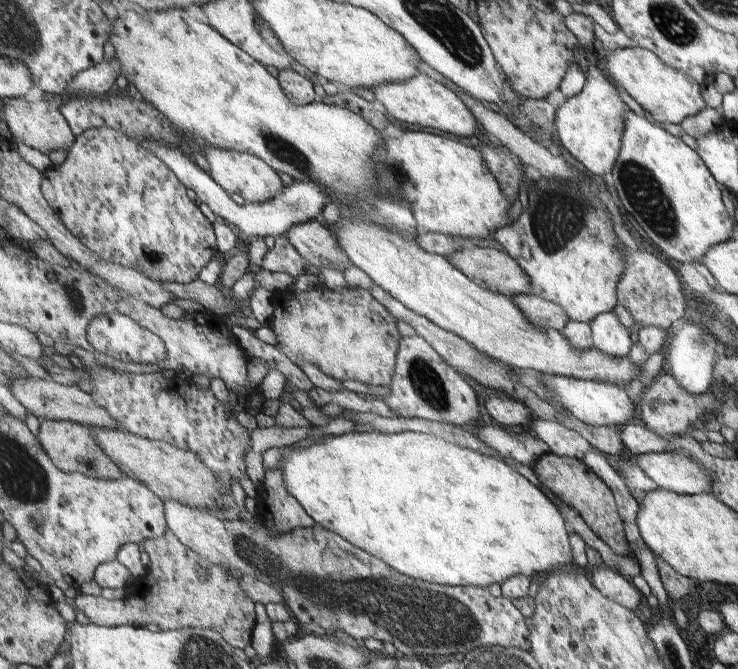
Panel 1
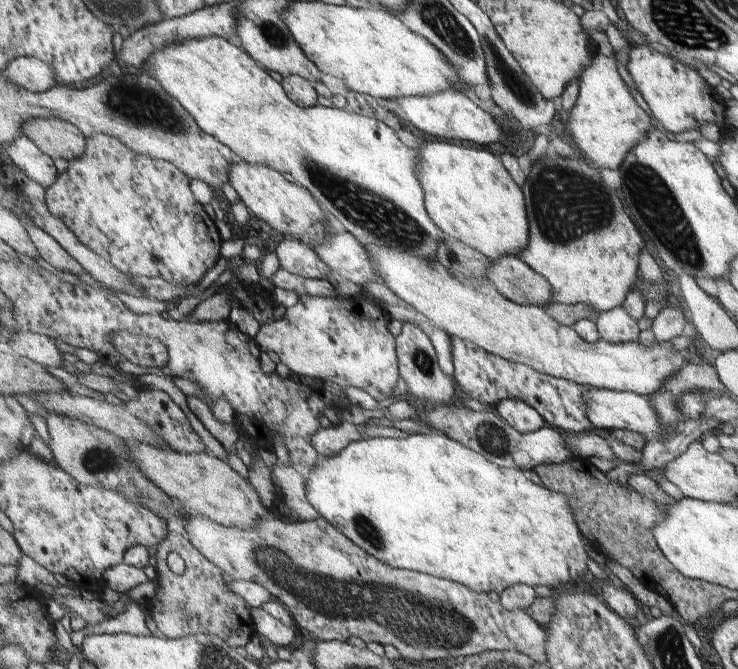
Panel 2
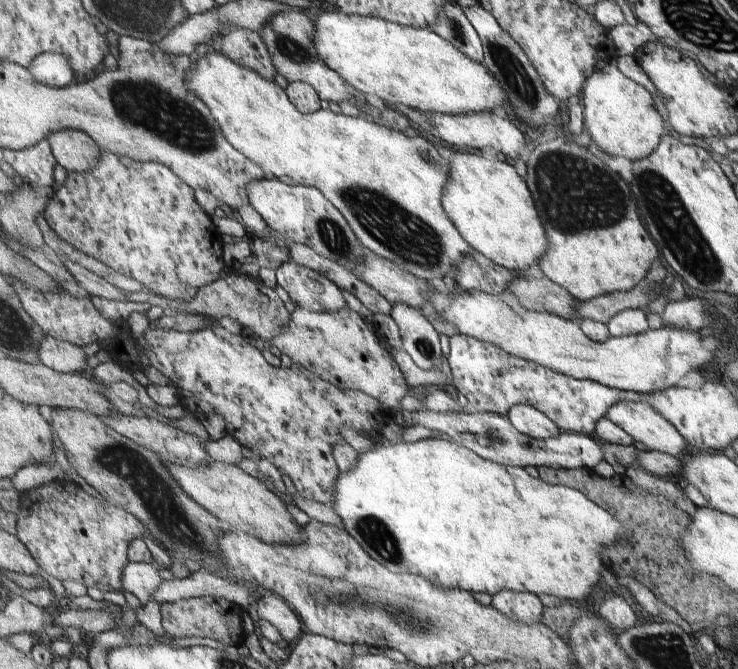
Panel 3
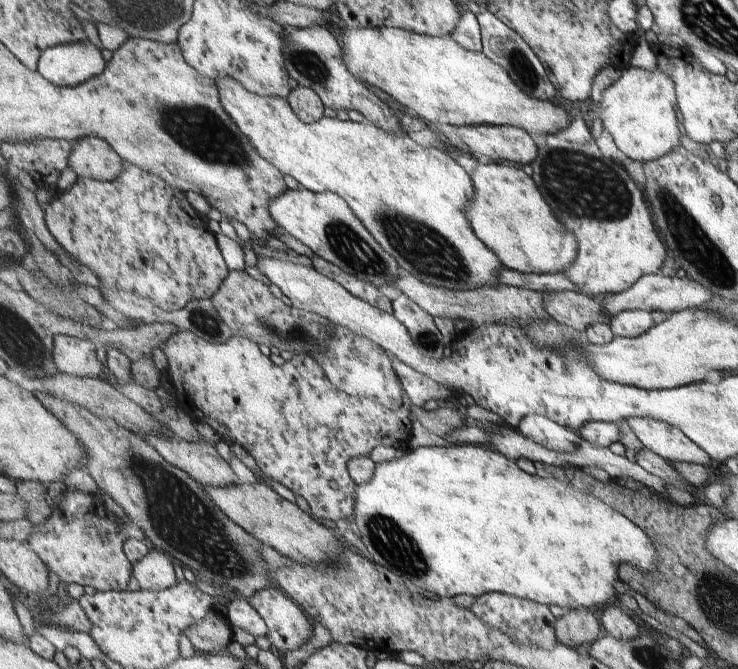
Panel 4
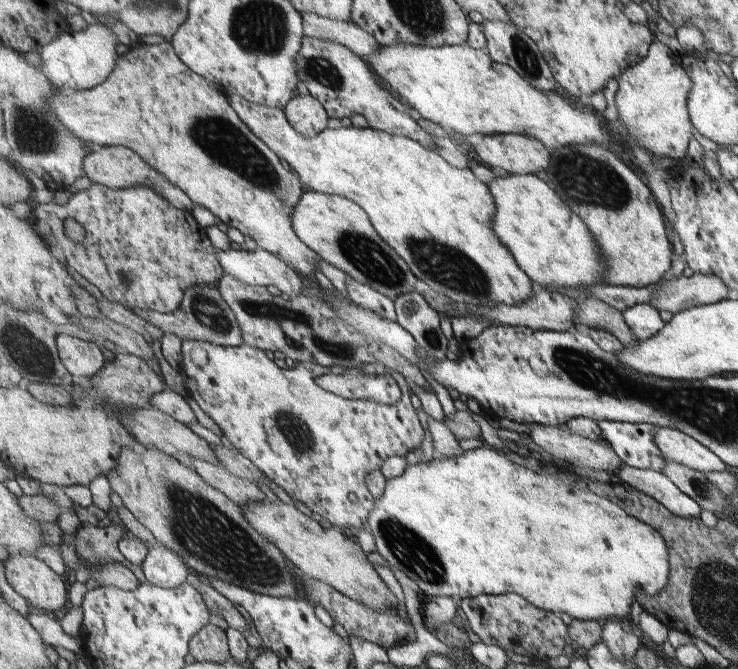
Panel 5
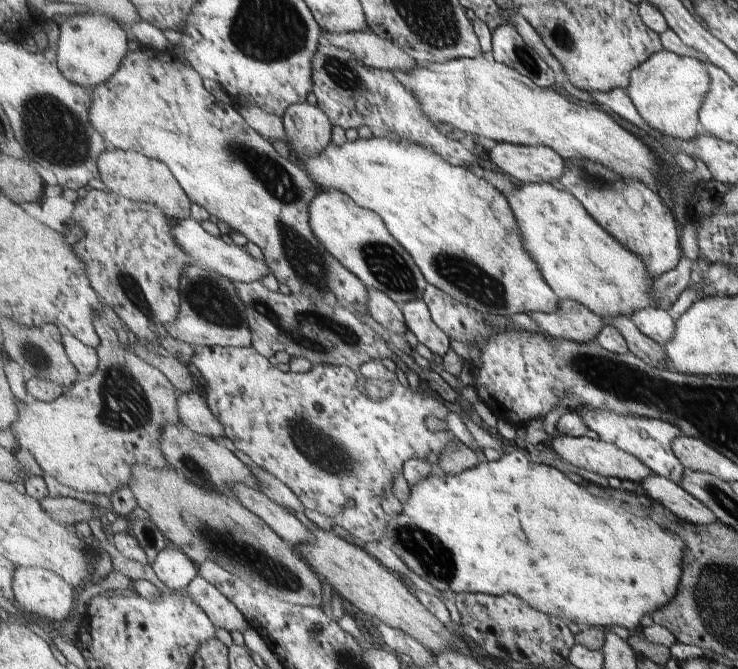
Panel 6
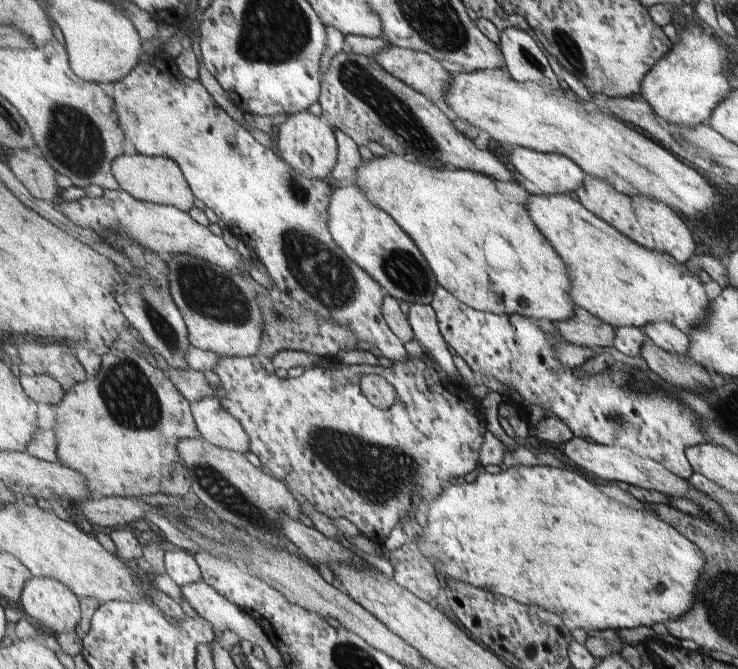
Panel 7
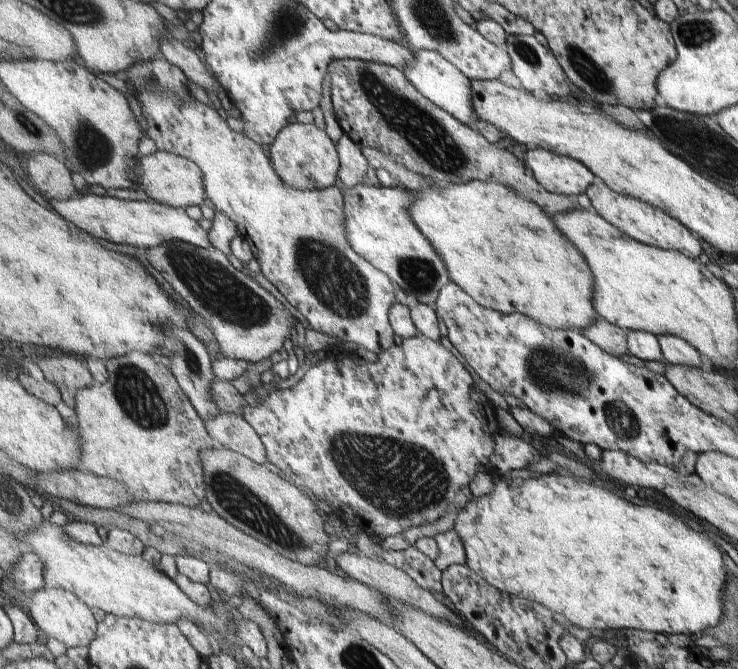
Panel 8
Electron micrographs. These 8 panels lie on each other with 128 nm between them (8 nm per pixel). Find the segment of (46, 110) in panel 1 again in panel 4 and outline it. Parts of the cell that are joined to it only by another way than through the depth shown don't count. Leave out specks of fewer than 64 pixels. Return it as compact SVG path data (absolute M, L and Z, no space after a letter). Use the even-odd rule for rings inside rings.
M85 137L74 142L69 167L78 177L112 181L122 175L123 166L124 159L107 140Z

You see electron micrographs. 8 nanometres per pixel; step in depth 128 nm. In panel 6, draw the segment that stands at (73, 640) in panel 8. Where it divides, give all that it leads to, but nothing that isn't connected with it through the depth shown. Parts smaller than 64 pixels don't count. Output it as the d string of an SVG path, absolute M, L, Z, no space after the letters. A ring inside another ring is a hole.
M17 567L13 581L14 595L22 610L30 615L37 614L55 624L63 624L74 612L77 590L62 576L43 567Z

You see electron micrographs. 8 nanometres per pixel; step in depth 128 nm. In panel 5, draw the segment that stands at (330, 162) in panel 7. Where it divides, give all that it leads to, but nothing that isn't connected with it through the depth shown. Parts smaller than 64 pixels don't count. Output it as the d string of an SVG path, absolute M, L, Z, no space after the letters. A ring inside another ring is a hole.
M313 95L298 96L285 108L291 124L306 137L314 137L329 129L330 116L324 104Z

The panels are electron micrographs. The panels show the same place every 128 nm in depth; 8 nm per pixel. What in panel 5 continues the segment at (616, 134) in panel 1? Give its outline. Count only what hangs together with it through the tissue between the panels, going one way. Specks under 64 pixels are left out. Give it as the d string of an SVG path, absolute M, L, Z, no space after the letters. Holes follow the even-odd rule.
M655 40L650 53L636 65L624 70L618 78L620 87L616 96L619 118L627 128L628 137L620 140L634 142L651 155L681 160L688 154L695 125L690 117L688 100L694 80L682 65L682 59L663 42Z

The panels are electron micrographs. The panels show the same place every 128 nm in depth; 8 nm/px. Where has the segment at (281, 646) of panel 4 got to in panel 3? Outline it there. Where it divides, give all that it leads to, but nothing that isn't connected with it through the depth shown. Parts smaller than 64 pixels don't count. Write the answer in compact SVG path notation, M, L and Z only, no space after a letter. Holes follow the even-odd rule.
M265 594L257 601L257 606L259 615L279 628L283 640L293 642L302 637L305 632L304 622L281 596Z

